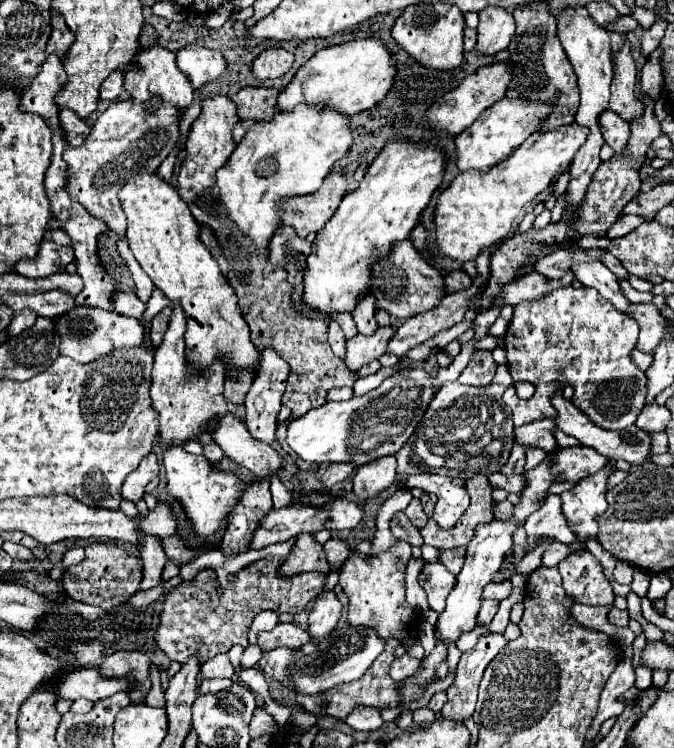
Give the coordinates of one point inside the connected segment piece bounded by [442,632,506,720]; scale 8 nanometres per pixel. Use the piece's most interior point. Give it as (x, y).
(462, 695)

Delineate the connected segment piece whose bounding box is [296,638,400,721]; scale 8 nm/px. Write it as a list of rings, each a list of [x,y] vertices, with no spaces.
[[[390,638],[386,640],[386,646],[384,646],[384,652],[374,660],[374,664],[366,670],[366,674],[360,678],[360,680],[354,680],[350,684],[340,684],[332,690],[326,690],[322,694],[316,694],[316,696],[302,696],[302,694],[296,694],[296,702],[306,710],[306,712],[312,712],[312,714],[318,714],[322,706],[326,706],[326,714],[332,716],[339,721],[344,721],[347,716],[358,706],[372,706],[372,708],[394,708],[398,704],[398,684],[390,678],[390,664],[394,660],[394,650],[400,642]]]

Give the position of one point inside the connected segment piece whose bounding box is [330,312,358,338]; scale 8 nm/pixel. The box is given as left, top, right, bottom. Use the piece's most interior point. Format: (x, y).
(345, 320)

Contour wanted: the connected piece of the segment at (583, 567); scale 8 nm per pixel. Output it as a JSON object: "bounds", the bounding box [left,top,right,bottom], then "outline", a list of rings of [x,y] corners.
{"bounds":[557,550,612,606],"outline":[[[588,550],[572,552],[557,567],[564,580],[564,590],[574,598],[574,602],[590,606],[612,606],[612,586],[604,578],[600,562]]]}

